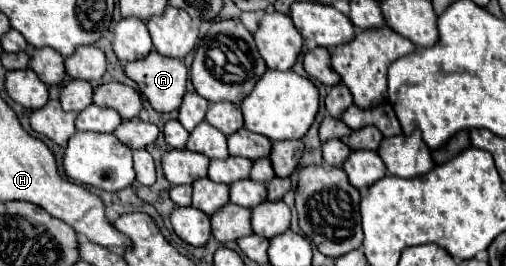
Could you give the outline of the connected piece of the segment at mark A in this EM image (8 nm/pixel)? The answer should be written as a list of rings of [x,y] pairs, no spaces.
[[[150,51],[144,59],[126,63],[124,73],[138,85],[140,93],[150,101],[154,111],[170,113],[180,107],[188,79],[188,69],[182,59]]]

